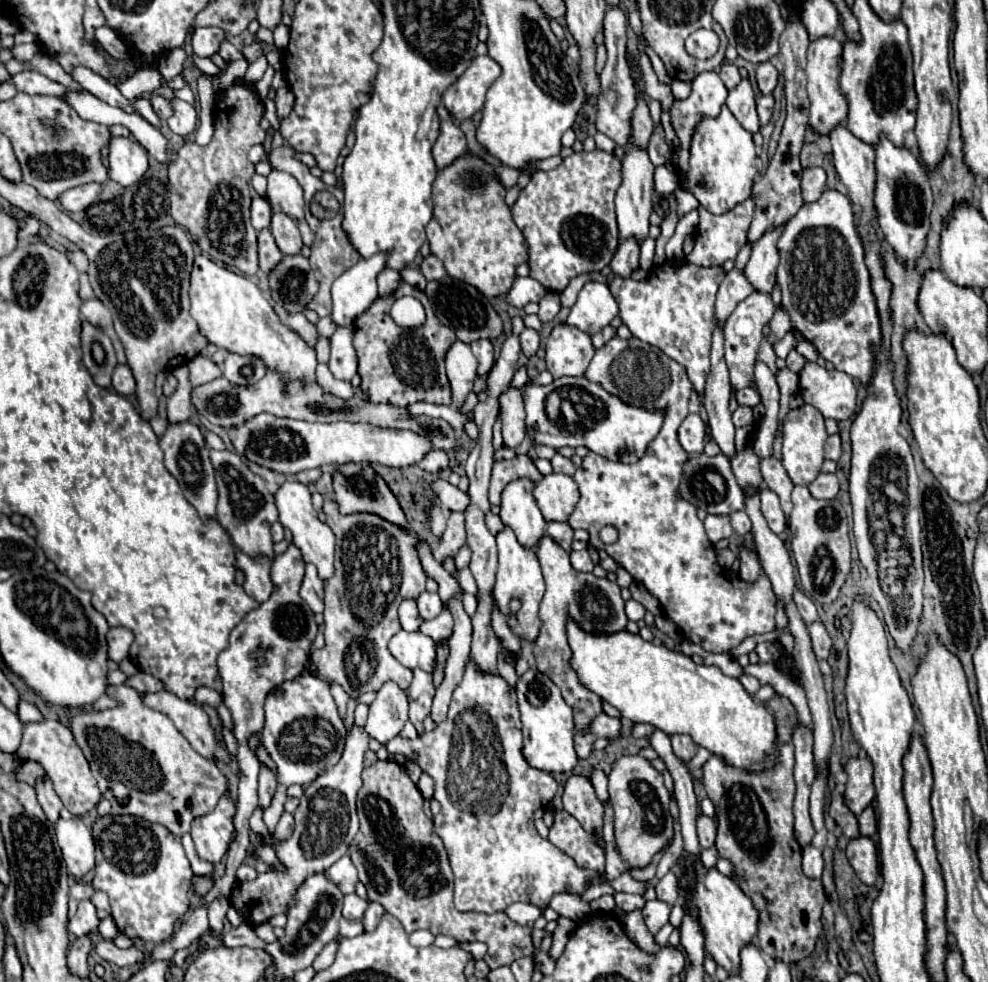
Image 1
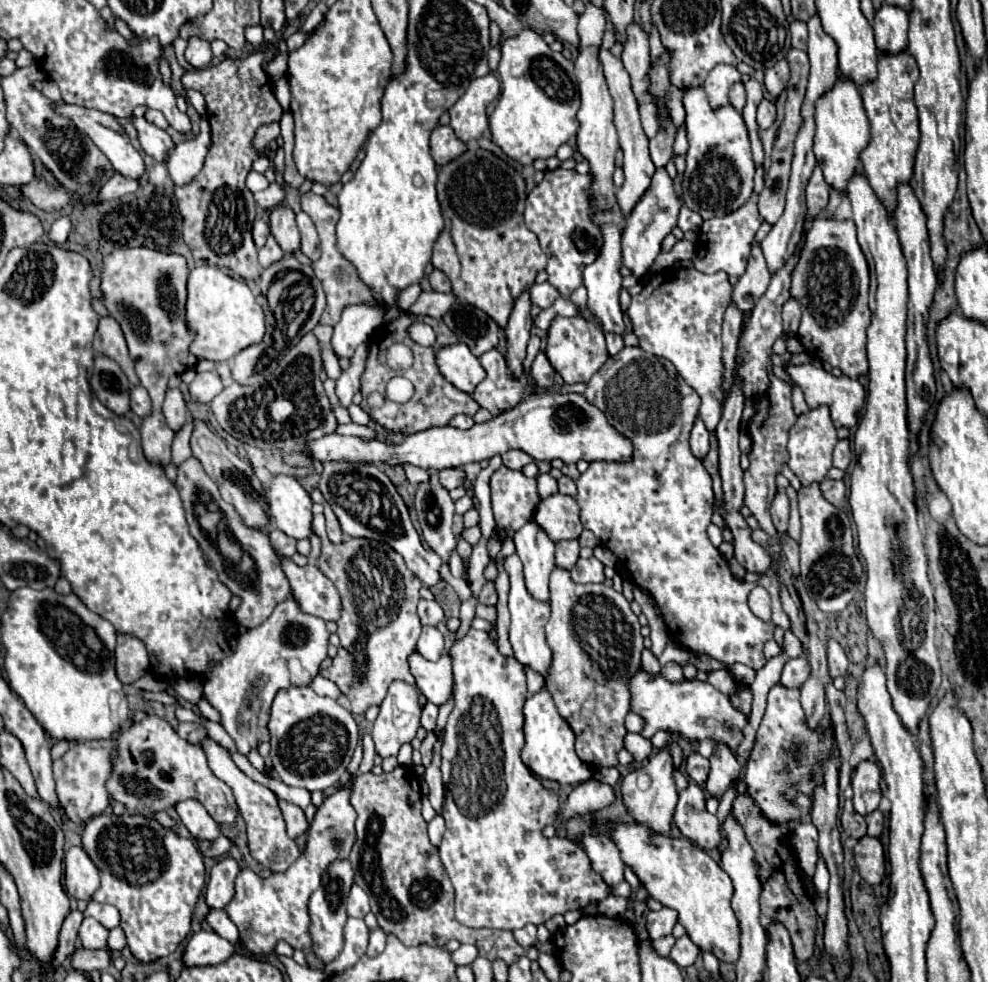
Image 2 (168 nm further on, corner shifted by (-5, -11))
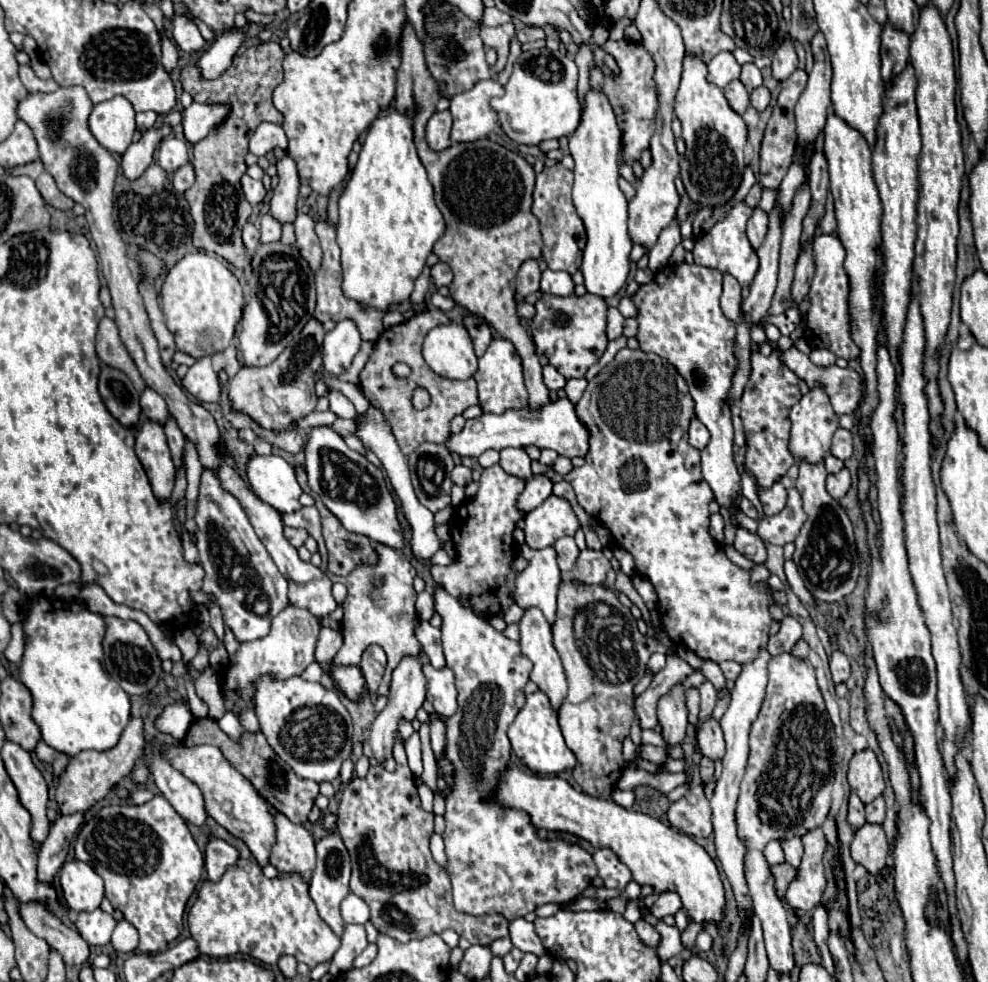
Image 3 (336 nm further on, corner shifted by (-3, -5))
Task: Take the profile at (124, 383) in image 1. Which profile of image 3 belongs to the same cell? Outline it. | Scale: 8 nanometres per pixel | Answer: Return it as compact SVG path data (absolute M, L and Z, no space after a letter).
M145 387L145 391L141 393L141 401L139 403L141 403L141 411L143 411L143 415L147 419L157 421L157 423L165 423L169 411L167 411L167 405L165 405L165 401L163 401L163 397L159 393L155 393L149 387Z

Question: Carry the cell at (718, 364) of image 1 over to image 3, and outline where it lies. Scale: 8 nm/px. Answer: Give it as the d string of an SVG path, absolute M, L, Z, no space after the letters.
M723 275L723 295L721 295L721 309L723 315L731 321L735 321L739 317L741 311L741 285L735 277L731 275Z

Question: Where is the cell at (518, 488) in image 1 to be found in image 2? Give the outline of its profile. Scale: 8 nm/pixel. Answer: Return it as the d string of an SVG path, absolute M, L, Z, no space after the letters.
M535 521L523 525L513 535L513 541L523 563L523 577L529 595L537 601L549 601L549 575L555 569L555 543L545 537Z

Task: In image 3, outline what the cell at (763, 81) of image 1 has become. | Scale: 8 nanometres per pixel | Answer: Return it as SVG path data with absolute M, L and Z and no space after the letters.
M785 41L773 55L771 61L771 71L773 71L773 79L777 81L785 81L797 67L797 55L795 49L791 45L791 41Z

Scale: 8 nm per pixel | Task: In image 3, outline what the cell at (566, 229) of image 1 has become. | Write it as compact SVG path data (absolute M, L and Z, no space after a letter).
M561 163L545 167L537 175L535 191L533 191L533 215L541 223L543 233L543 259L547 261L551 271L567 271L573 275L581 267L583 247L587 243L585 225L579 219L575 205L571 201L571 187L573 187L573 171L565 169Z

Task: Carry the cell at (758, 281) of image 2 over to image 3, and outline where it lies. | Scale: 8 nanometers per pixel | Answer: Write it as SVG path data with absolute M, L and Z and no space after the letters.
M755 207L753 217L747 221L747 237L755 251L761 247L765 235L767 235L767 215L759 207Z

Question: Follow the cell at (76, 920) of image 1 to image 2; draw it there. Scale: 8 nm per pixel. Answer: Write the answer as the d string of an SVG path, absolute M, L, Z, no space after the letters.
M85 917L79 927L79 939L85 949L107 949L109 929L103 927L97 919Z

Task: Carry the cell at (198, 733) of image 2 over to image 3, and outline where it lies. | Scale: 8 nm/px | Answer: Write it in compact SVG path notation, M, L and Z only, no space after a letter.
M205 717L205 719L195 719L193 725L189 727L185 739L183 739L185 745L215 745L223 757L243 775L247 777L253 787L259 791L259 795L265 797L265 801L269 805L273 805L277 811L281 811L283 815L287 815L293 823L299 823L299 825L305 825L307 823L307 817L309 817L309 811L315 803L315 797L319 795L319 785L315 781L307 781L307 779L299 779L293 769L277 757L277 753L269 747L267 739L263 733L245 733L241 743L235 743L231 741L217 725L217 721Z

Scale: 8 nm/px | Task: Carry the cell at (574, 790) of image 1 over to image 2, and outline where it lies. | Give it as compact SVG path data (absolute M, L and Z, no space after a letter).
M589 835L583 839L583 849L591 859L591 867L603 877L607 885L617 885L625 881L625 863L621 861L617 845L607 835Z

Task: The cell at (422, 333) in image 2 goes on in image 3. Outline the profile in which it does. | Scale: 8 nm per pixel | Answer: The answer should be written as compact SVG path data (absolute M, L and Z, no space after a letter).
M449 323L431 329L423 343L425 363L441 377L465 381L477 371L477 355L463 325Z

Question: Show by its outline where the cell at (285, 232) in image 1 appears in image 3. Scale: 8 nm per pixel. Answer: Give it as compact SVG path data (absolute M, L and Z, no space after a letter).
M287 155L277 163L279 171L279 185L273 191L269 201L269 213L279 223L293 223L297 217L297 197L299 197L299 175L295 161Z

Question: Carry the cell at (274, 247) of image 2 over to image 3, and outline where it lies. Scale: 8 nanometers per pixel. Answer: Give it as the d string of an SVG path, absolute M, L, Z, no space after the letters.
M269 213L261 219L261 243L275 243L281 239L281 223Z

